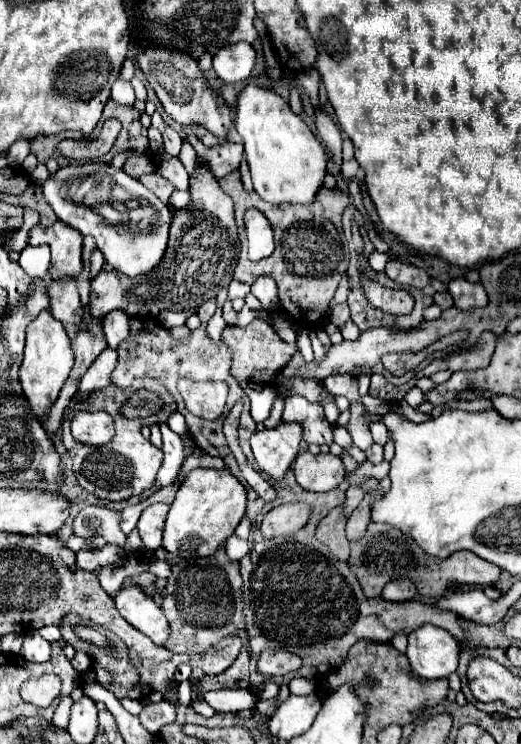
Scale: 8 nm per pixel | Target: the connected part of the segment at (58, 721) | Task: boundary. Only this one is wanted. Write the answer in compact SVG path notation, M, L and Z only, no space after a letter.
M63 696L63 698L61 698L61 702L59 702L59 706L57 706L55 714L53 714L53 724L55 724L57 728L67 728L67 724L69 724L69 710L71 710L71 704L73 704L71 696Z

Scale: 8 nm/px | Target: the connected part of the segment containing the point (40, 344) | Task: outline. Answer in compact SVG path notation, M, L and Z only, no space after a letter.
M43 310L29 326L27 326L27 344L25 344L25 358L19 370L19 382L23 388L23 394L29 402L29 408L33 410L33 416L39 422L45 422L45 414L49 414L53 402L59 396L59 390L63 388L65 380L69 378L73 366L73 352L69 348L69 336L57 318L49 310Z

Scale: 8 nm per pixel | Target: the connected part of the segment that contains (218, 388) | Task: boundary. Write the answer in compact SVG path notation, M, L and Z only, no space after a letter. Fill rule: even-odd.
M179 380L179 394L185 400L185 408L205 420L217 420L223 414L228 397L228 386L224 382L189 382ZM189 386L189 392L187 392Z

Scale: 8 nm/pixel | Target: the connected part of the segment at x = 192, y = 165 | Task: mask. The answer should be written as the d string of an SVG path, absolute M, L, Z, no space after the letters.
M183 140L183 148L181 148L181 154L179 154L179 160L181 160L181 164L185 166L185 170L187 170L189 176L191 176L193 170L197 168L197 154L195 154L193 146L191 146L187 140Z

